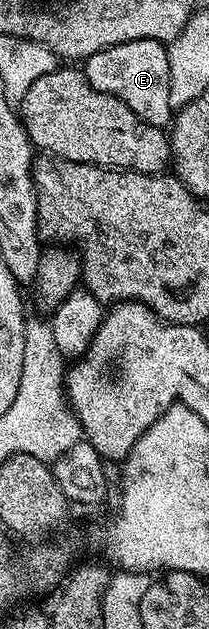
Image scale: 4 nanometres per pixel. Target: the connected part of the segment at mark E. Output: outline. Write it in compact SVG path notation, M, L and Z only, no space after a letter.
M144 37L138 41L111 45L84 58L83 72L95 91L118 97L149 125L165 127L170 124L175 106L169 101L169 50L162 42Z

